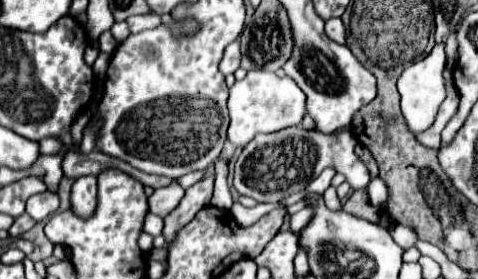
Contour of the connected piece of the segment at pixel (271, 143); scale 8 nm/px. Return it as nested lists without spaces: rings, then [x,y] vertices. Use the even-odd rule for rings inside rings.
[[[299,125],[287,127],[285,131],[269,133],[269,135],[255,135],[255,139],[247,143],[247,147],[241,151],[235,163],[233,189],[239,195],[253,197],[257,203],[277,203],[283,197],[305,189],[327,167],[345,175],[353,191],[367,189],[371,175],[363,165],[363,161],[355,155],[353,151],[355,145],[357,145],[357,139],[351,131],[323,135],[319,131],[309,131]]]

